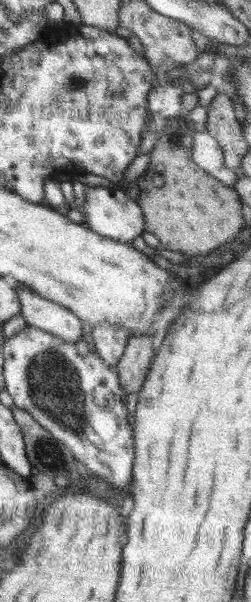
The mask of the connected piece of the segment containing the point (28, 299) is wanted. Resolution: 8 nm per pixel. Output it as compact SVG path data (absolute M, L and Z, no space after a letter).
M18 284L20 314L29 327L37 327L66 341L83 339L82 320L51 300L45 300L28 286Z

